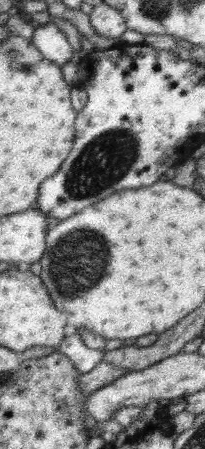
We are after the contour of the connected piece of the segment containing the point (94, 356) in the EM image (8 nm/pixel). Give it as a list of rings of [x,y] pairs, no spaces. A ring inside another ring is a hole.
[[[77,332],[68,333],[57,350],[59,353],[65,353],[65,356],[75,363],[75,367],[81,371],[81,374],[93,370],[95,366],[103,361],[106,352],[104,348],[91,349],[87,347]]]

